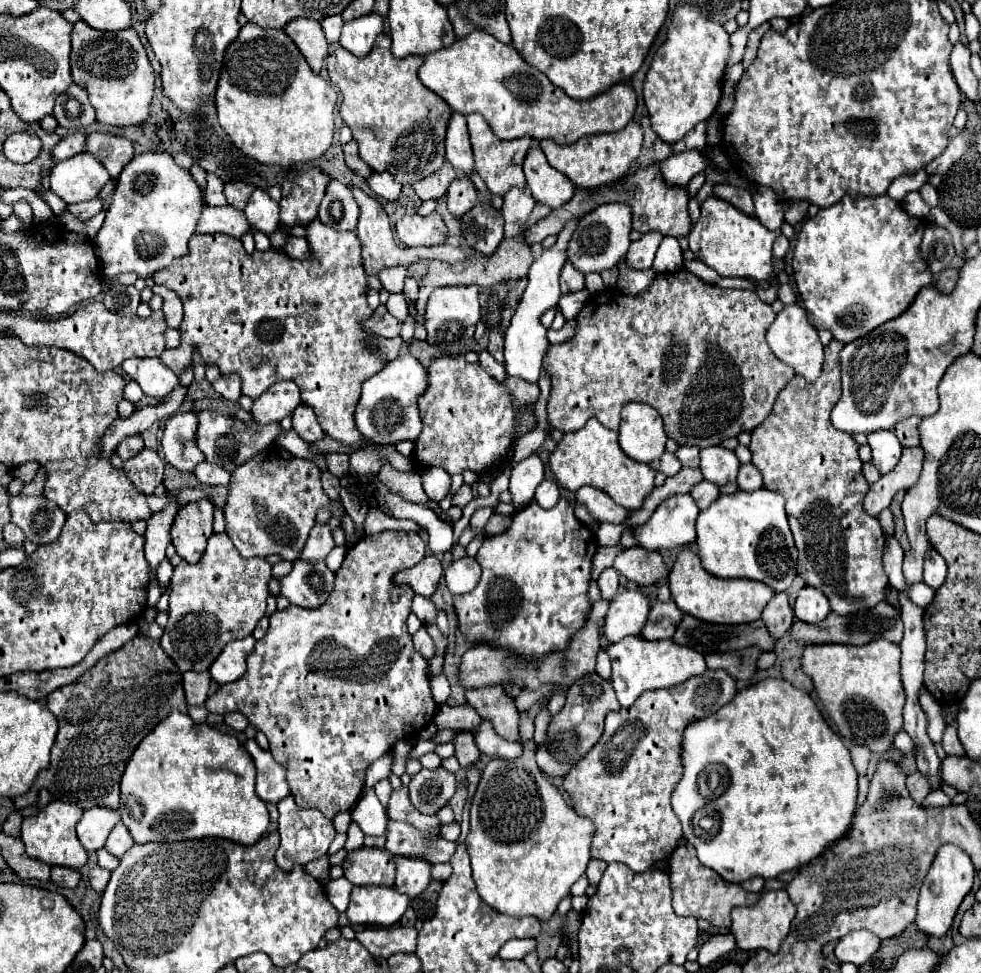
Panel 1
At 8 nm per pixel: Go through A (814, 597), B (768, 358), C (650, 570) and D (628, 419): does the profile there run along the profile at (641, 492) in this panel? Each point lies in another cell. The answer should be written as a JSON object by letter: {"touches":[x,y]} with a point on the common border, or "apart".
{"A":"apart","B":{"touches":[598,421]},"C":"apart","D":{"touches":[627,454]}}

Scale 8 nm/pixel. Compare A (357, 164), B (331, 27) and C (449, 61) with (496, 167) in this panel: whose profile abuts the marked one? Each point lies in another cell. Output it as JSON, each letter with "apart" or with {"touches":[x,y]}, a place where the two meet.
{"A":"apart","B":"apart","C":{"touches":[493,131]}}

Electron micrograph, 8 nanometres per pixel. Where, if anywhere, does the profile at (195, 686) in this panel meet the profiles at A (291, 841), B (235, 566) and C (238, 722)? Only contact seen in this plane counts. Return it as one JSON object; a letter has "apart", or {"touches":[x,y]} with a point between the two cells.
{"A":"apart","B":{"touches":[195,671]},"C":"apart"}

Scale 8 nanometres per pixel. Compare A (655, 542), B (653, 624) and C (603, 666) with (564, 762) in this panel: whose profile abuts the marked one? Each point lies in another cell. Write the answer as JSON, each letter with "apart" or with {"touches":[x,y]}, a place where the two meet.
{"A":"apart","B":"apart","C":{"touches":[601,677]}}

